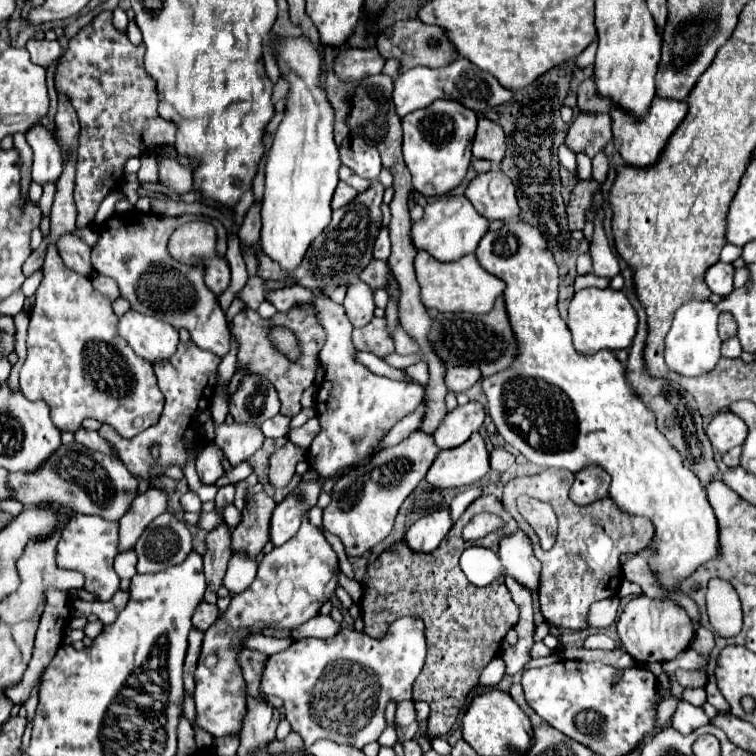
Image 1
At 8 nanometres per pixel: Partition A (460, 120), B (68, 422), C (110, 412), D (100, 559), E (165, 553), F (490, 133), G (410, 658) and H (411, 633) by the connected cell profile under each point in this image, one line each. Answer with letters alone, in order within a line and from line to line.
A
B C
D
E
F
G H

